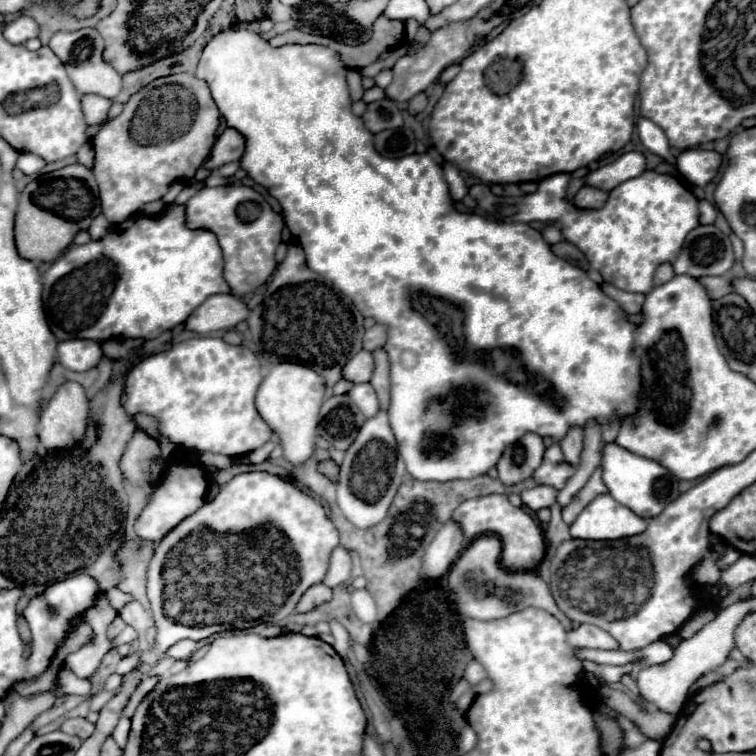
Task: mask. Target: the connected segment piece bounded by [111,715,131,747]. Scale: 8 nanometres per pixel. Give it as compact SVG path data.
M123 715L123 717L119 719L119 723L117 723L113 735L111 735L111 737L117 741L119 747L125 747L125 743L127 743L127 735L129 735L129 729L131 729L131 721Z

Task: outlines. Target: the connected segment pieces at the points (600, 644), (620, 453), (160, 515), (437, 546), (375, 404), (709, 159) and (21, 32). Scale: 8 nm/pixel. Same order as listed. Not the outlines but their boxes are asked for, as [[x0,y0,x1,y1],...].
[[567,625,619,649],[601,443,679,519],[135,461,207,541],[421,519,467,579],[347,383,379,417],[677,149,721,187],[3,15,39,45]]

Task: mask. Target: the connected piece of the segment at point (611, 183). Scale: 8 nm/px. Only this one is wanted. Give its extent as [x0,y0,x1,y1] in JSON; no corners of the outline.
[585,151,645,191]

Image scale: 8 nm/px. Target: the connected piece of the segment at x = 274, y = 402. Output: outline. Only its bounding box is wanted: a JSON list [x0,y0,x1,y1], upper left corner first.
[255,363,325,467]

